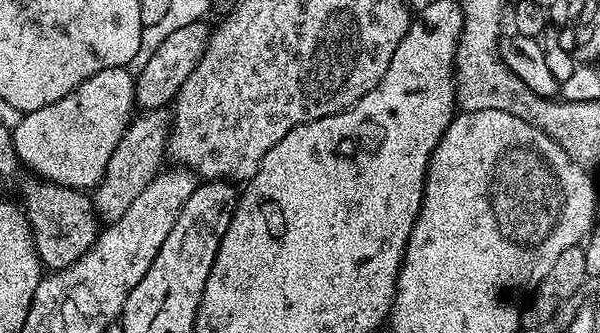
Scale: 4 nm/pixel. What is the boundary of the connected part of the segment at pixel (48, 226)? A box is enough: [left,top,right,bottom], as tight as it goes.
[19,176,99,271]

